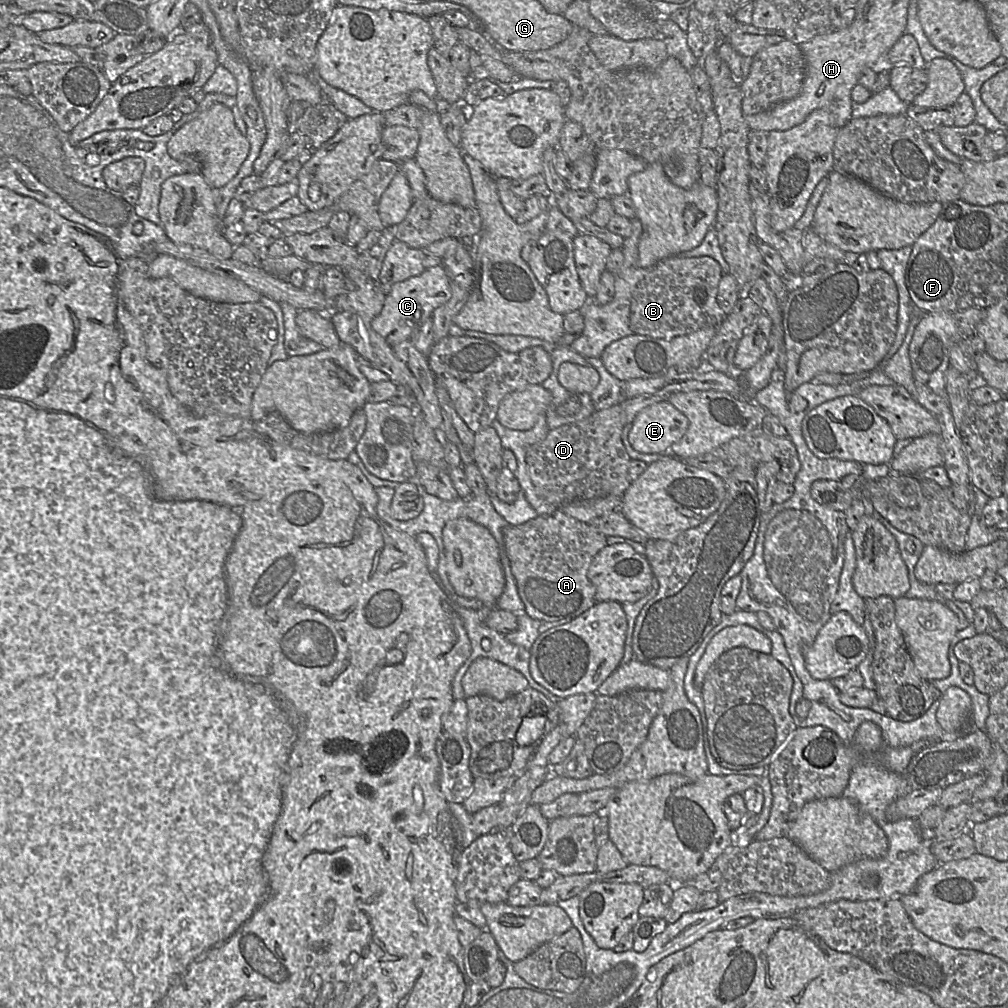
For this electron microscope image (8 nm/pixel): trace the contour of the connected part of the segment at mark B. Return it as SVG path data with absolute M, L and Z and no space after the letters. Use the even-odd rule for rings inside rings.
M673 255L659 261L638 283L630 306L630 328L634 334L671 339L707 327L718 328L726 314L717 303L720 279L724 275L720 264L711 257L681 257Z

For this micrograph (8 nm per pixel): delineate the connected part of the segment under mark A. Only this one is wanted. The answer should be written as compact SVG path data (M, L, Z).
M557 509L554 514L538 515L520 525L507 525L502 533L502 552L515 578L524 611L532 619L574 619L597 602L587 573L593 558L607 546L607 536L596 527Z

